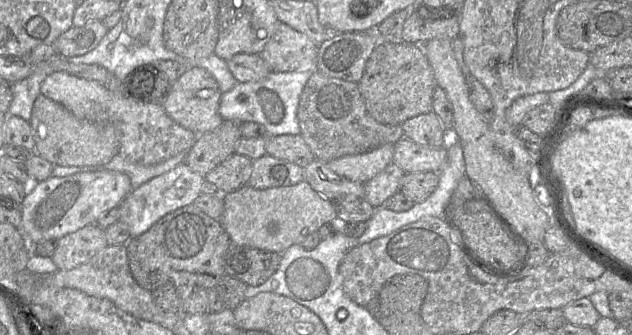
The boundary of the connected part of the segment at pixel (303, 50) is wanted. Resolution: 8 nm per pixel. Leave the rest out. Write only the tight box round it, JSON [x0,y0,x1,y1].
[260,21,318,72]

